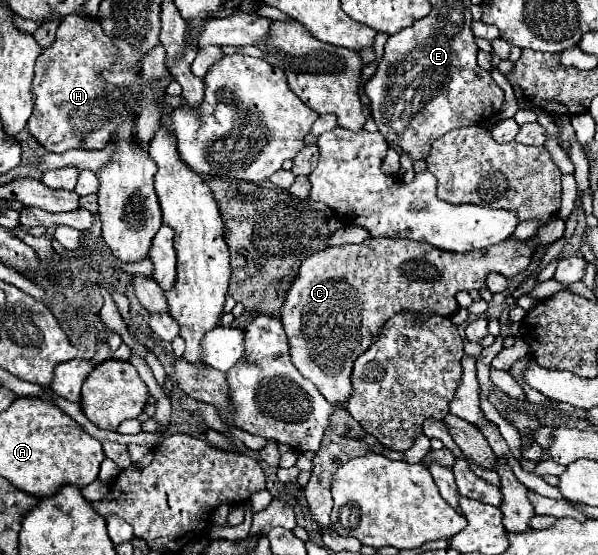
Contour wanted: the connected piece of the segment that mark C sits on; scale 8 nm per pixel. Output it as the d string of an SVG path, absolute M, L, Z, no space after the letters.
M371 237L359 245L317 251L303 261L281 307L281 323L291 345L291 361L303 377L317 385L333 407L347 407L345 403L353 395L351 371L355 359L371 347L379 329L395 313L425 311L451 317L457 311L457 291L483 289L489 273L501 273L507 279L523 273L535 249L535 239L507 239L489 249L453 253L419 241Z

